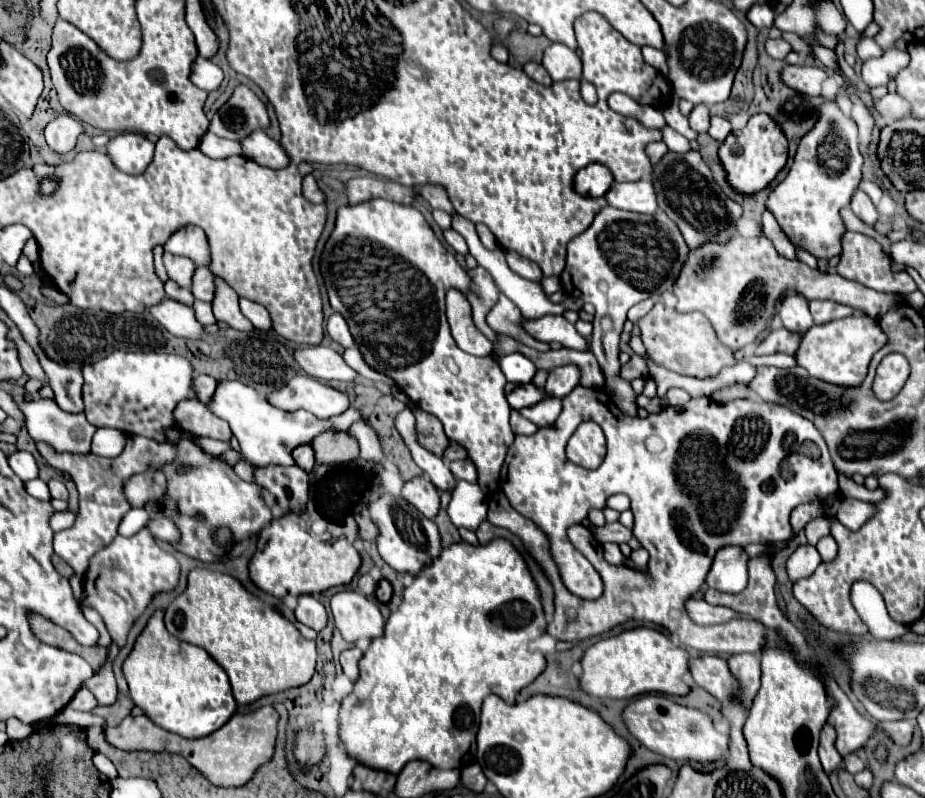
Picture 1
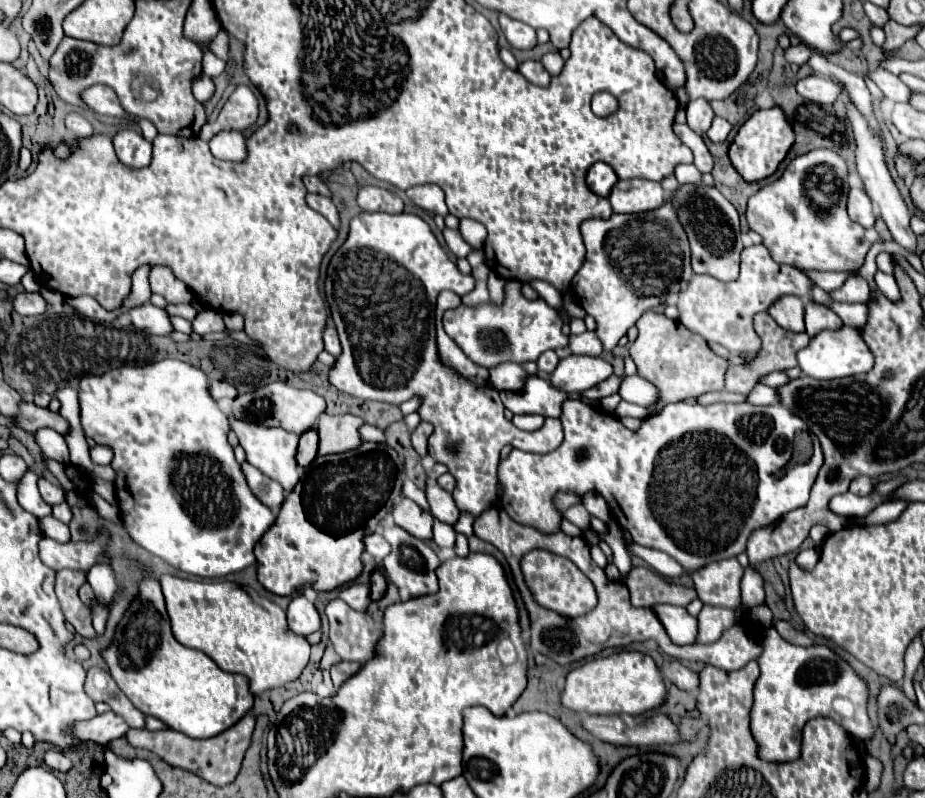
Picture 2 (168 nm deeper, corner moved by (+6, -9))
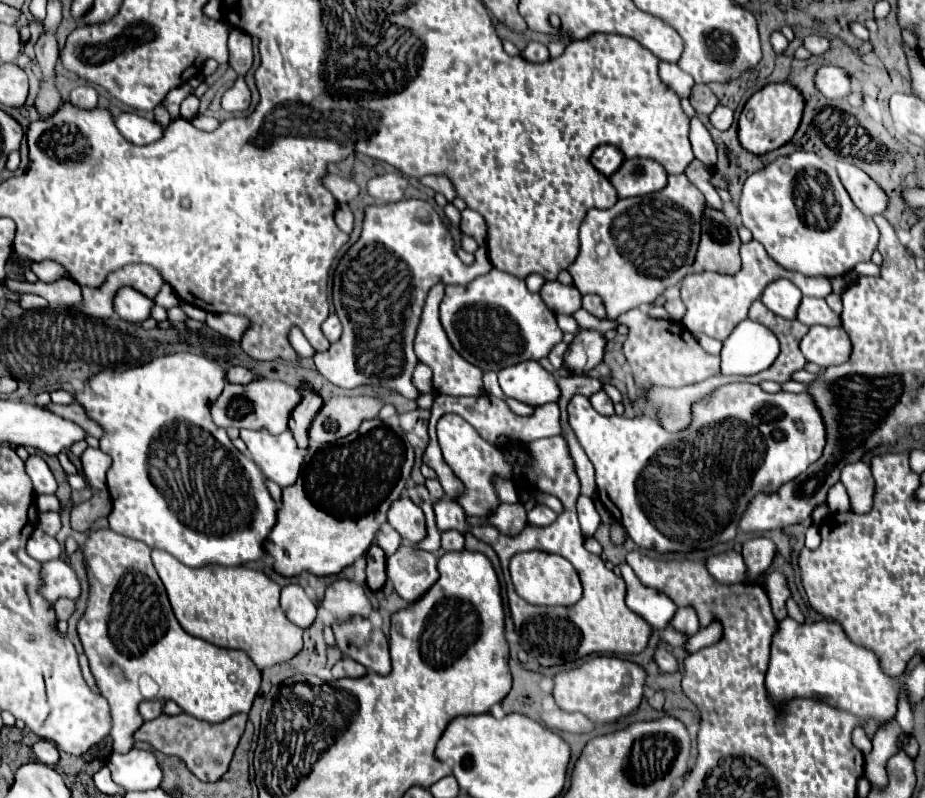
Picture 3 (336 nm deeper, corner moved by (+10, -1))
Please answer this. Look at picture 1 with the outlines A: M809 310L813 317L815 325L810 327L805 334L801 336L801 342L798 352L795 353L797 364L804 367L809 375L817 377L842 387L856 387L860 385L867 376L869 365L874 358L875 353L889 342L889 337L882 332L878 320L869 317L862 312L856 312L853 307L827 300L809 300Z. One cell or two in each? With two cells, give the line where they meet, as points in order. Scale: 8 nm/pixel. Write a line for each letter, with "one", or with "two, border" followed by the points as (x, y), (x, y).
A: two, border (856, 313), (835, 318), (821, 324), (815, 324)

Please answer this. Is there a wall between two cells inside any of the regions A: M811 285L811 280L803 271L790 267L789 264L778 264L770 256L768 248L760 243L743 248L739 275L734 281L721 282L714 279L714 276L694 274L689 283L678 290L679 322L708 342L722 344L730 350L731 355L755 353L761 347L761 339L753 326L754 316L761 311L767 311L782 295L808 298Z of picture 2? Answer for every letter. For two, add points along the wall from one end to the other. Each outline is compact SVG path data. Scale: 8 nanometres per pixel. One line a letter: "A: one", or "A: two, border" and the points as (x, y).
A: one

